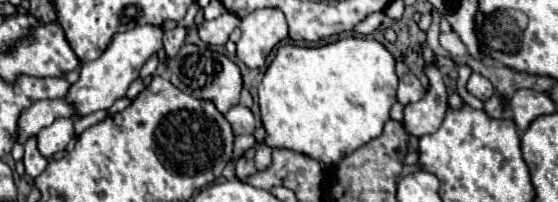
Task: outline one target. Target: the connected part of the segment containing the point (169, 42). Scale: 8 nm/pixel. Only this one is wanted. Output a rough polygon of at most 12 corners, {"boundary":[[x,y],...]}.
{"boundary":[[186,29],[164,31],[164,51],[174,57],[184,43]]}

